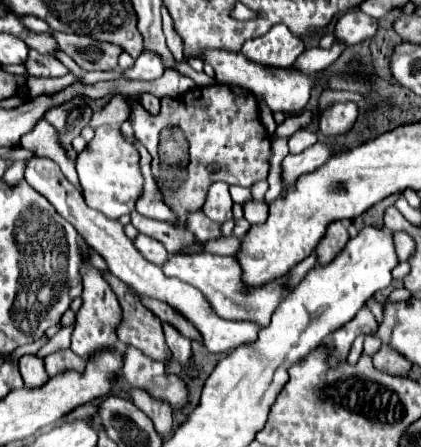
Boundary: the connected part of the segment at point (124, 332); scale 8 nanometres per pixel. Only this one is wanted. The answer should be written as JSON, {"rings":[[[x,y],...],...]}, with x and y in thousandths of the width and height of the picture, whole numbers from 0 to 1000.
{"rings":[[[261,611],[247,615],[261,624],[261,638],[271,638],[271,655],[280,660],[290,687],[290,718],[276,732],[280,776],[287,781],[314,772],[371,808],[404,799],[380,714],[333,678],[333,669],[309,651],[309,642],[299,642],[299,633],[271,624]]]}

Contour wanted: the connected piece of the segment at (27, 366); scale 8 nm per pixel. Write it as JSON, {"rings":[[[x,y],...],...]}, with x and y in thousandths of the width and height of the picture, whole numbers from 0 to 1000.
{"rings":[[[52,794],[43,817],[48,817],[48,834],[62,866],[95,866],[100,857],[109,857],[114,834],[105,826],[105,803],[86,794]]]}

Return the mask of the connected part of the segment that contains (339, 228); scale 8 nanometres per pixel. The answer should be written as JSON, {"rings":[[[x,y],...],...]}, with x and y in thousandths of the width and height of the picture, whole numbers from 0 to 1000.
{"rings":[[[808,494],[789,499],[789,503],[779,508],[774,530],[755,544],[755,557],[751,557],[751,566],[755,566],[755,588],[760,588],[760,593],[779,593],[784,584],[793,584],[793,575],[822,553],[827,539],[831,539],[831,526],[827,526],[822,508],[817,508]]]}

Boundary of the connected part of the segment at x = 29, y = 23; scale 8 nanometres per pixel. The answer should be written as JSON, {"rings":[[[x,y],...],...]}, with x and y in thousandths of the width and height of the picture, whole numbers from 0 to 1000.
{"rings":[[[76,34],[55,36],[48,38],[48,43],[57,58],[71,69],[81,69],[83,74],[119,72],[116,56],[107,47],[100,47],[100,43],[90,43]]]}

